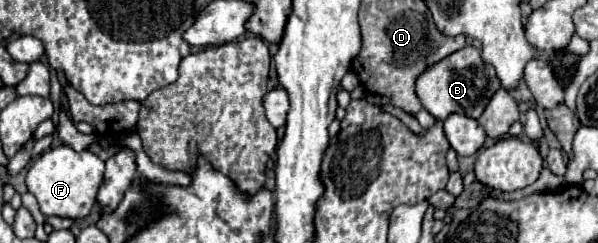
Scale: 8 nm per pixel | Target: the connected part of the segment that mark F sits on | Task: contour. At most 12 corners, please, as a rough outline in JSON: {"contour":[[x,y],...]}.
{"contour":[[60,145],[26,175],[40,211],[82,219],[104,161]]}

